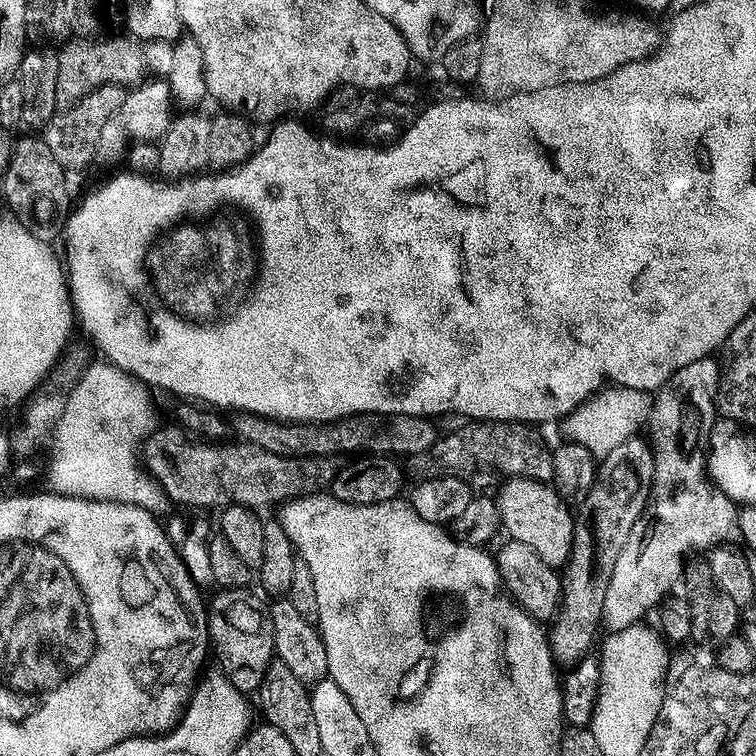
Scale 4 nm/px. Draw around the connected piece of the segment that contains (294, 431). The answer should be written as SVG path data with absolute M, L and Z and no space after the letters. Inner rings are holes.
M241 410L237 411L235 416L236 432L240 435L237 437L245 438L249 444L257 444L283 456L336 456L341 454L340 452L354 454L363 450L368 454L391 454L396 458L407 458L416 456L419 452L427 452L434 446L438 435L438 429L432 425L435 423L427 416L381 416L378 412L361 412L359 415L349 415L335 422L281 422L260 416L258 413Z

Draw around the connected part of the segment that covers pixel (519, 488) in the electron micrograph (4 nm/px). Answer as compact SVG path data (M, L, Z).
M513 476L505 479L500 488L500 493L495 493L494 501L496 510L500 515L500 522L503 531L508 531L507 535L511 539L522 542L542 558L551 568L560 570L568 562L568 553L572 550L572 529L574 527L573 513L568 513L565 501L555 488L549 486L543 480L533 480L531 476Z

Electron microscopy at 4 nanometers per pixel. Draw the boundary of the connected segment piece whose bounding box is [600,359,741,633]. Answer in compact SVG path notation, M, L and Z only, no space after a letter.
M711 359L695 360L690 362L690 366L682 366L663 386L656 389L651 397L646 421L646 439L652 450L652 486L648 501L640 517L634 522L614 562L614 568L610 570L610 580L606 582L600 624L608 627L609 633L626 630L645 619L644 615L651 610L660 596L671 590L675 580L677 583L681 579L686 553L689 550L711 550L721 545L736 546L741 543L737 505L723 492L706 483L706 472L702 467L701 457L700 460L696 457L696 447L699 444L701 447L702 433L706 428L704 419L714 412L713 385L718 380L718 368L712 363Z

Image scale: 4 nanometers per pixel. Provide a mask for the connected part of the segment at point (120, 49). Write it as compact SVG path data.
M135 39L102 40L98 44L65 43L64 49L58 52L58 98L57 109L73 108L90 90L107 84L136 86L145 79L144 52Z

